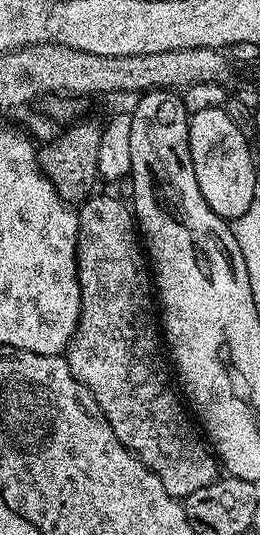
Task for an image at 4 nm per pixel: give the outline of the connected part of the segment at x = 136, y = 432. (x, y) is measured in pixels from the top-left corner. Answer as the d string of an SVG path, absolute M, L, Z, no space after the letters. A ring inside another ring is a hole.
M95 193L81 203L78 210L78 279L82 311L74 337L64 351L70 372L90 391L91 399L102 410L120 444L129 448L152 473L160 476L160 484L164 484L174 498L184 500L192 492L216 481L220 463L196 429L172 381L164 342L160 337L160 322L152 301L152 274L148 269L147 255L140 245L136 219L127 203L125 206L110 194Z

